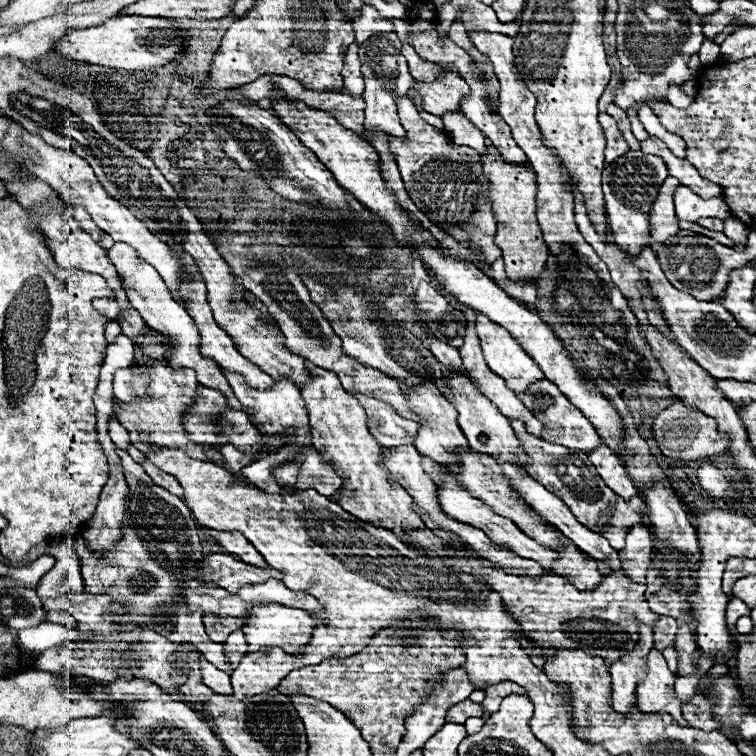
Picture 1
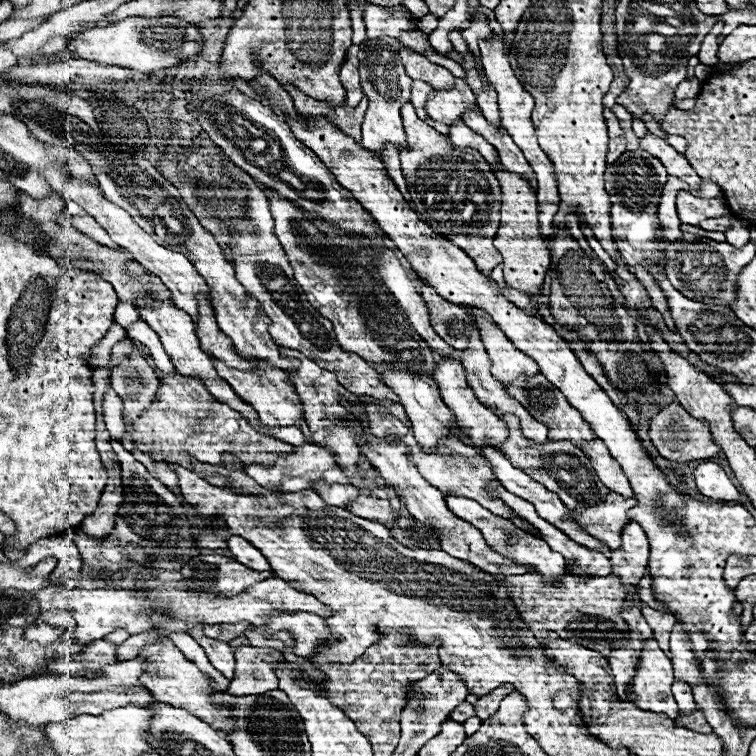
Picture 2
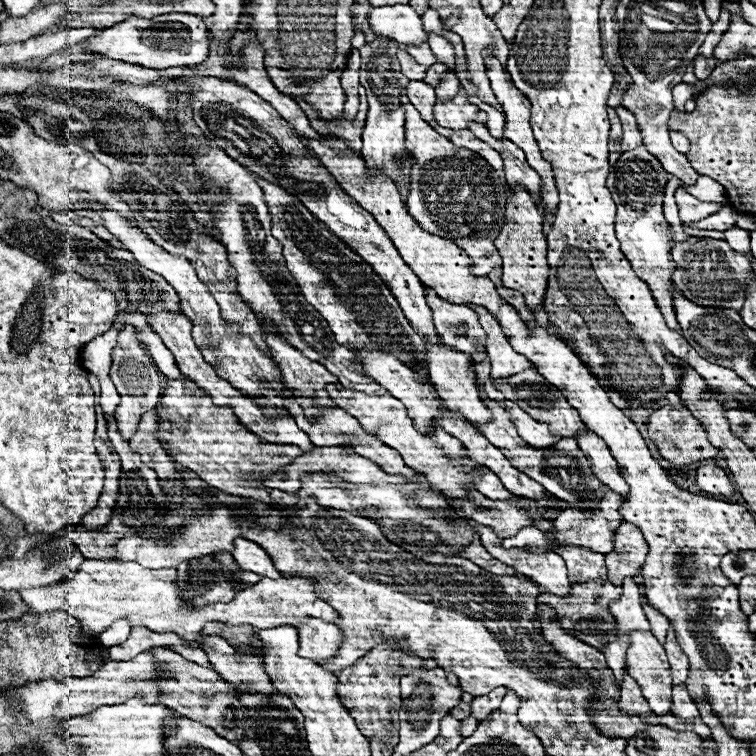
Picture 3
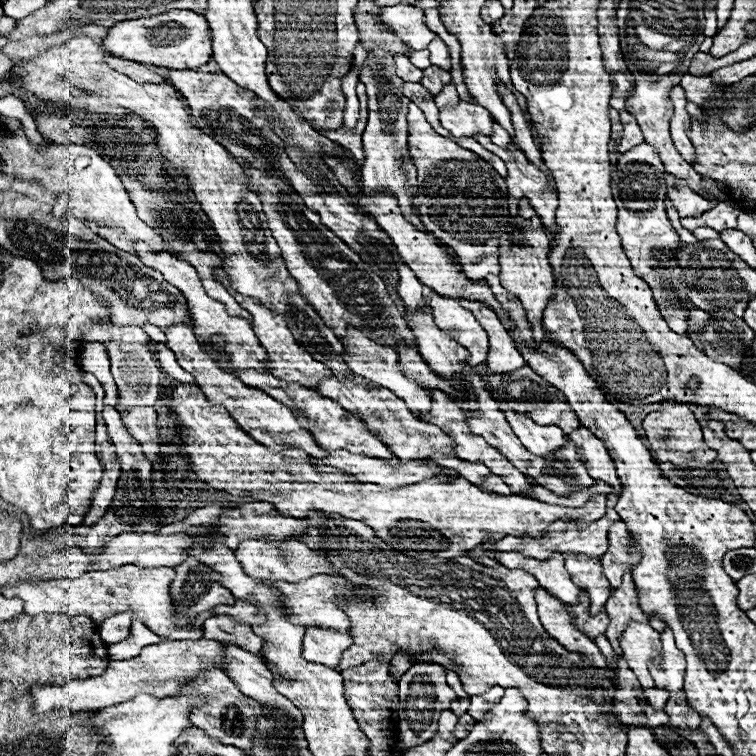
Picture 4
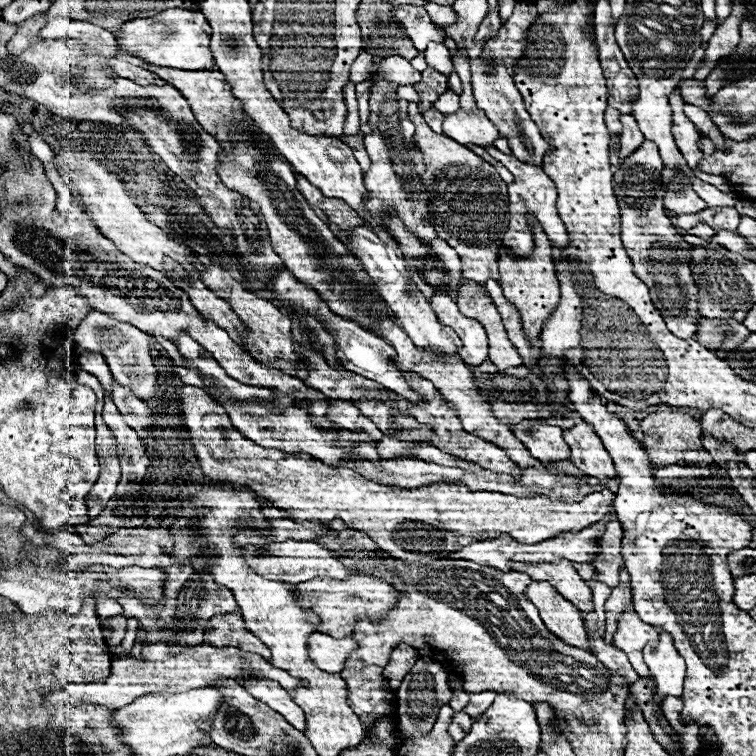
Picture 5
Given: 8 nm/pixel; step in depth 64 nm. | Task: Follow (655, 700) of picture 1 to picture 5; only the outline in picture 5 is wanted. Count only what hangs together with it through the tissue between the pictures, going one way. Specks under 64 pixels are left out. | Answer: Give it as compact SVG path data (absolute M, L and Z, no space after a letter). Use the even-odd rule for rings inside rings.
M632 608L622 612L622 616L618 620L618 628L612 636L612 646L626 652L634 670L642 678L650 676L650 670L646 668L646 664L642 660L642 648L646 644L654 644L654 640L658 640L658 630L654 626L644 624Z

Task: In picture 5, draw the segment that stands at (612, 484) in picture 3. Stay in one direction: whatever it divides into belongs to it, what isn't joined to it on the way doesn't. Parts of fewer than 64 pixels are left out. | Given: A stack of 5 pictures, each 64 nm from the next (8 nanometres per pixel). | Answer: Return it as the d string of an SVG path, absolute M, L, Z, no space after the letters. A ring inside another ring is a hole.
M578 422L576 426L564 430L562 438L572 448L572 462L576 468L600 480L614 478L614 462L588 422Z

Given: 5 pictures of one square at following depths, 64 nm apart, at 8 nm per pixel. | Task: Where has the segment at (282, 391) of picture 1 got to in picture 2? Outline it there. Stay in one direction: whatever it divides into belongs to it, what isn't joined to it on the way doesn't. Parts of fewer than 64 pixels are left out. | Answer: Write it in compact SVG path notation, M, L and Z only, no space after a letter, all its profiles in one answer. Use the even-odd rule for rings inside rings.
M236 352L236 354L242 360L250 362L250 370L248 372L246 370L238 370L238 368L230 368L230 366L222 366L222 364L216 364L216 372L234 388L234 392L238 392L238 396L242 396L242 400L246 400L248 404L254 404L254 408L258 408L262 424L270 424L270 426L296 424L300 418L304 418L302 402L300 402L298 394L294 392L294 388L290 388L290 380L288 380L284 370L268 366L262 360L250 360L250 358L242 356L240 352Z

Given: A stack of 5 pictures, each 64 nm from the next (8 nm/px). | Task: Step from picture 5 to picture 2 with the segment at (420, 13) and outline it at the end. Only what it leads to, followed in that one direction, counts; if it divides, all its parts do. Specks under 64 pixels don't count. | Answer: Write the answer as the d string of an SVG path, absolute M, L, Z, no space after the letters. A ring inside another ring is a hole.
M374 4L366 6L364 24L366 24L366 30L368 30L368 38L380 38L380 36L400 38L402 32L418 30L416 18L408 10L388 12L388 10L374 6Z

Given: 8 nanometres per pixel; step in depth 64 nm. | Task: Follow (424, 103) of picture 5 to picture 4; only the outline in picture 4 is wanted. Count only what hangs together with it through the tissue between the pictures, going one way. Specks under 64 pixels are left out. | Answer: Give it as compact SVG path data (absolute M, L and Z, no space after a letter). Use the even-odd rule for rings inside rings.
M424 70L424 78L422 78L422 86L432 94L436 96L446 84L450 84L452 78L448 72L444 70Z

